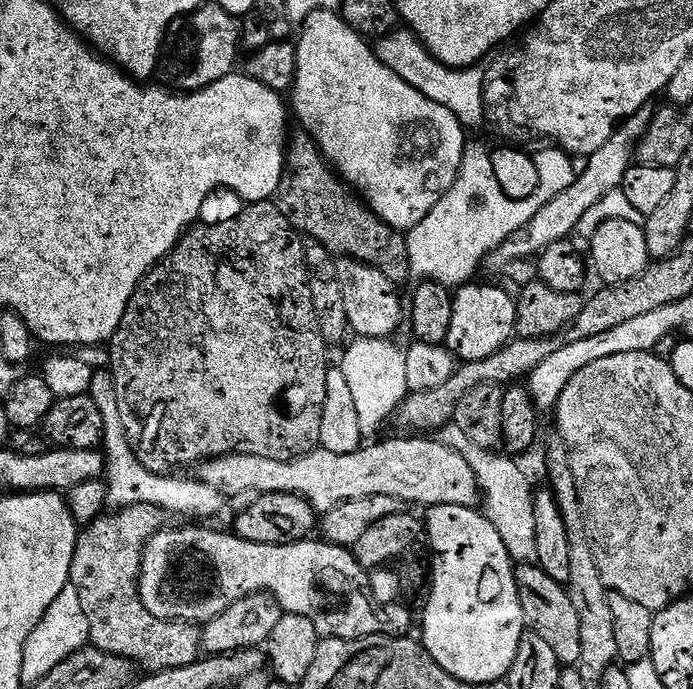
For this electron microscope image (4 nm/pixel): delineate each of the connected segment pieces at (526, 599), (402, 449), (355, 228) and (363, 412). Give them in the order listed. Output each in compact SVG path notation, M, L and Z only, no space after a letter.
M532 562L517 563L514 571L525 625L554 649L554 654L560 659L561 665L579 665L582 658L582 626L578 622L578 613L574 611L574 602L570 602L567 587L550 578L550 574L546 574Z
M412 438L416 440L384 440L381 444L362 446L350 454L334 454L317 447L290 460L262 458L254 454L214 456L199 465L198 479L223 494L238 490L265 492L295 492L311 502L317 513L328 512L350 498L366 498L386 494L401 502L413 500L416 504L431 506L450 504L476 508L482 493L475 480L474 471L462 454L439 439Z
M303 130L297 133L297 136L295 133L287 141L282 182L274 197L281 214L292 223L297 232L309 241L328 248L331 253L344 252L340 254L373 264L392 280L407 281L410 273L405 233L379 220L363 199L340 179L312 137Z
M364 336L344 352L342 367L350 394L354 397L354 410L358 410L358 422L365 433L380 428L399 408L404 397L409 395L406 382L406 351L392 340L378 336Z

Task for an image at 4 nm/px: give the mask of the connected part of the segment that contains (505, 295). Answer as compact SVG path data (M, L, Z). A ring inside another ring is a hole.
M461 283L455 289L454 318L450 318L450 334L446 347L457 361L481 360L490 358L502 346L513 339L516 332L516 300L504 288L495 288L492 284Z

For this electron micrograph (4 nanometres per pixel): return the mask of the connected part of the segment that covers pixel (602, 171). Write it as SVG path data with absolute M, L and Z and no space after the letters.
M647 104L636 111L634 115L627 117L621 126L613 132L609 141L601 149L587 157L586 168L581 169L574 183L558 194L557 198L552 198L546 206L542 206L542 209L538 210L530 223L510 235L505 242L489 253L486 259L486 268L488 266L492 272L502 270L507 264L532 255L535 257L543 252L546 246L571 237L577 231L584 213L623 185L625 172L633 163L636 146L644 136L645 130L649 128L649 122L652 121L654 112L655 107Z

